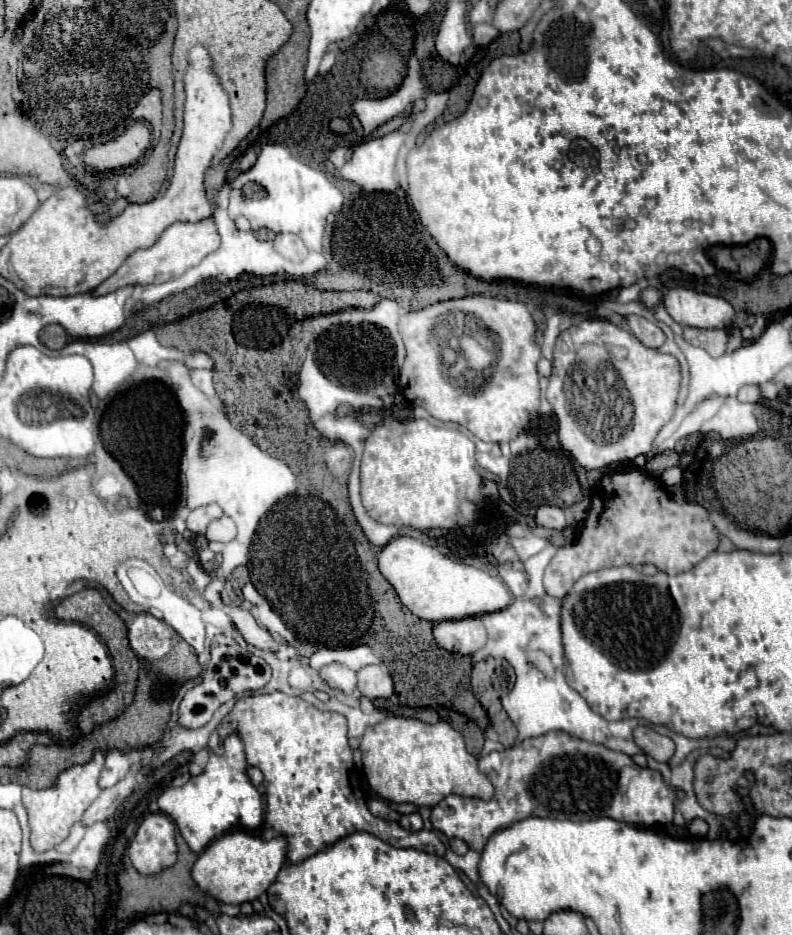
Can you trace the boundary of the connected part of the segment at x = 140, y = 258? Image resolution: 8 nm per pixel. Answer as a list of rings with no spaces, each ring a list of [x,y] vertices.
[[[204,219],[200,223],[174,223],[170,225],[160,237],[158,243],[146,249],[134,251],[110,279],[102,281],[96,289],[94,295],[106,295],[110,291],[116,291],[126,285],[158,285],[170,279],[176,279],[178,275],[186,273],[190,267],[198,265],[208,253],[212,253],[220,243],[220,237],[216,233],[216,225],[212,219]]]

